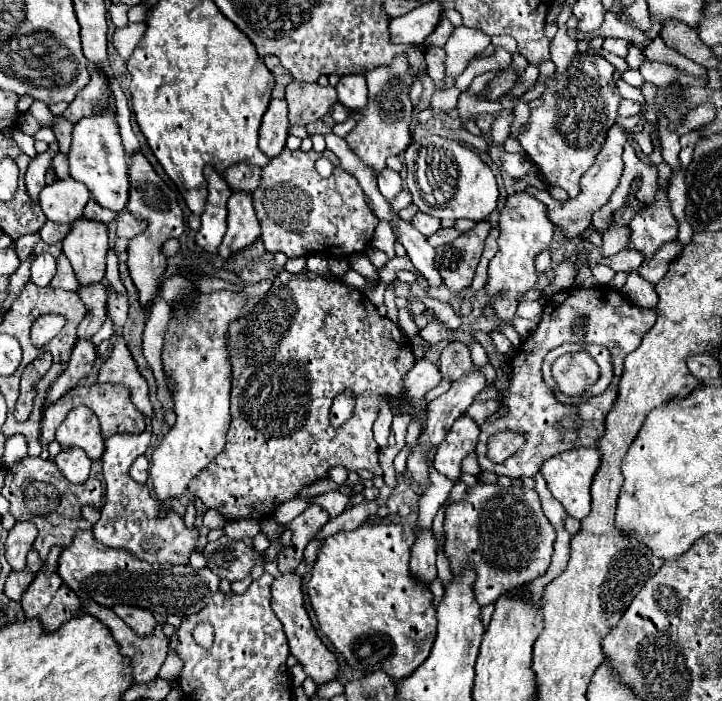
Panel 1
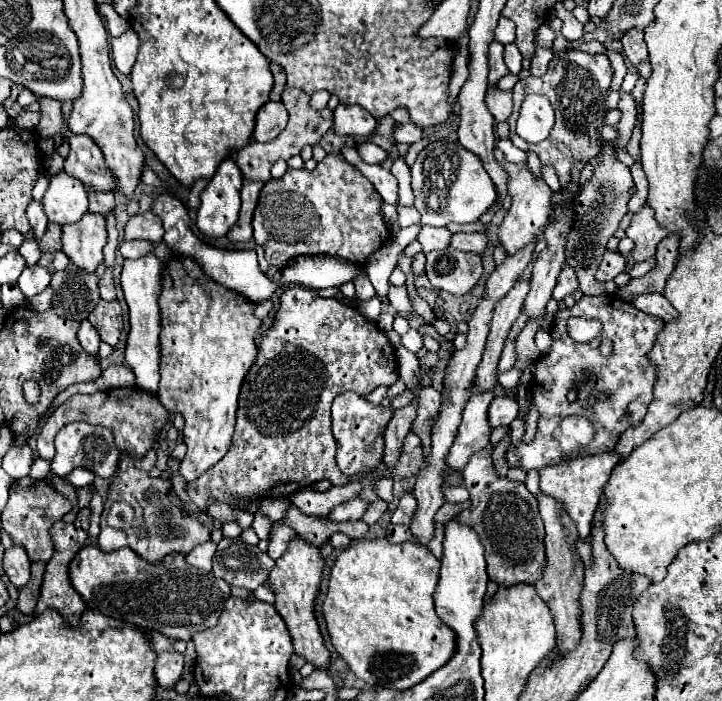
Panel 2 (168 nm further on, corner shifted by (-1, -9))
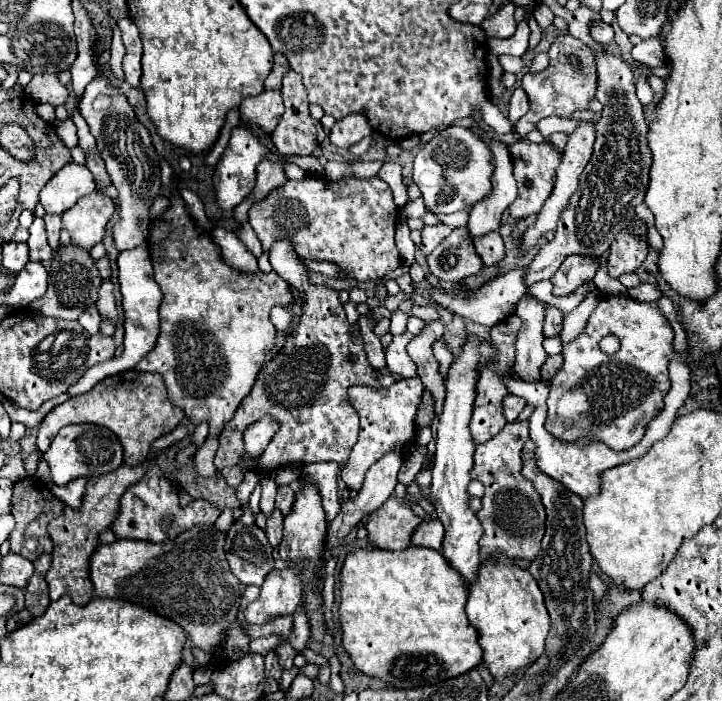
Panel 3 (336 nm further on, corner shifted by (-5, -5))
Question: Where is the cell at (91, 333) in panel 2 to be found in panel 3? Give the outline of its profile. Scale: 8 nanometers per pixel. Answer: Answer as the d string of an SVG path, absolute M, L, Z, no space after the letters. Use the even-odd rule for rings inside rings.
M92 304L90 308L86 308L86 312L78 318L78 322L80 322L90 334L96 334L96 332L98 332L98 324L100 324L100 312L98 312L96 304Z

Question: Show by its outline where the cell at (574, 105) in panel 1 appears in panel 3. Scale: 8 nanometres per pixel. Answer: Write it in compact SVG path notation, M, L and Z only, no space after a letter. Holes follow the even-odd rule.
M564 34L554 40L554 44L548 50L550 54L550 66L542 72L528 72L522 78L522 88L526 90L530 98L530 110L516 122L516 130L520 136L526 136L538 120L548 118L550 114L570 118L576 110L586 110L588 102L594 98L596 92L596 56L594 52L578 38Z

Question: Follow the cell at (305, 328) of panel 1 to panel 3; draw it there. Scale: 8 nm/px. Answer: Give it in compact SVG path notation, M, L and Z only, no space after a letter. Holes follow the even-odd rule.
M278 240L278 244L272 244L272 248L270 248L270 264L272 264L274 272L278 272L280 278L284 278L290 286L300 290L300 294L304 298L304 314L302 314L298 326L292 330L292 338L286 338L284 348L258 374L252 392L242 400L242 404L238 406L238 412L234 414L234 418L224 426L224 430L222 430L220 438L218 438L220 446L218 446L214 464L218 470L238 464L242 458L242 452L244 452L242 434L244 434L246 426L252 424L254 420L260 420L266 414L272 414L278 420L280 430L272 438L272 442L264 450L264 454L258 458L256 472L274 470L274 468L280 468L284 464L292 464L292 462L298 462L298 460L302 460L302 464L334 460L340 466L344 466L352 446L358 440L358 428L360 428L358 414L352 408L352 404L348 404L348 388L354 386L354 384L364 384L364 386L380 386L380 384L374 378L374 368L366 360L366 352L364 352L362 342L354 344L350 340L350 324L346 320L344 306L338 300L338 290L328 288L328 286L312 286L308 282L308 276L306 276L308 270L304 266L304 262L296 256L292 242Z

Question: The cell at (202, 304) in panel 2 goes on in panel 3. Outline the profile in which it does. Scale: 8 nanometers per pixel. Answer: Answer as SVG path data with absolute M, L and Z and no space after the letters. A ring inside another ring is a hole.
M178 192L170 194L168 210L160 218L150 222L148 232L150 234L146 246L154 266L154 280L158 282L164 298L160 304L160 336L156 340L154 350L140 360L136 370L158 372L164 378L170 402L174 406L184 408L186 418L192 424L200 424L200 422L210 424L208 440L204 446L200 446L200 450L194 456L198 474L210 478L216 472L216 466L212 462L218 448L216 434L220 434L224 424L232 420L242 398L250 394L254 380L276 342L276 328L270 322L270 310L274 306L292 306L294 296L288 282L284 282L274 270L264 274L260 270L236 272L236 268L230 268L222 260L220 248L216 246L212 234L202 230L194 222L188 204L182 200Z

